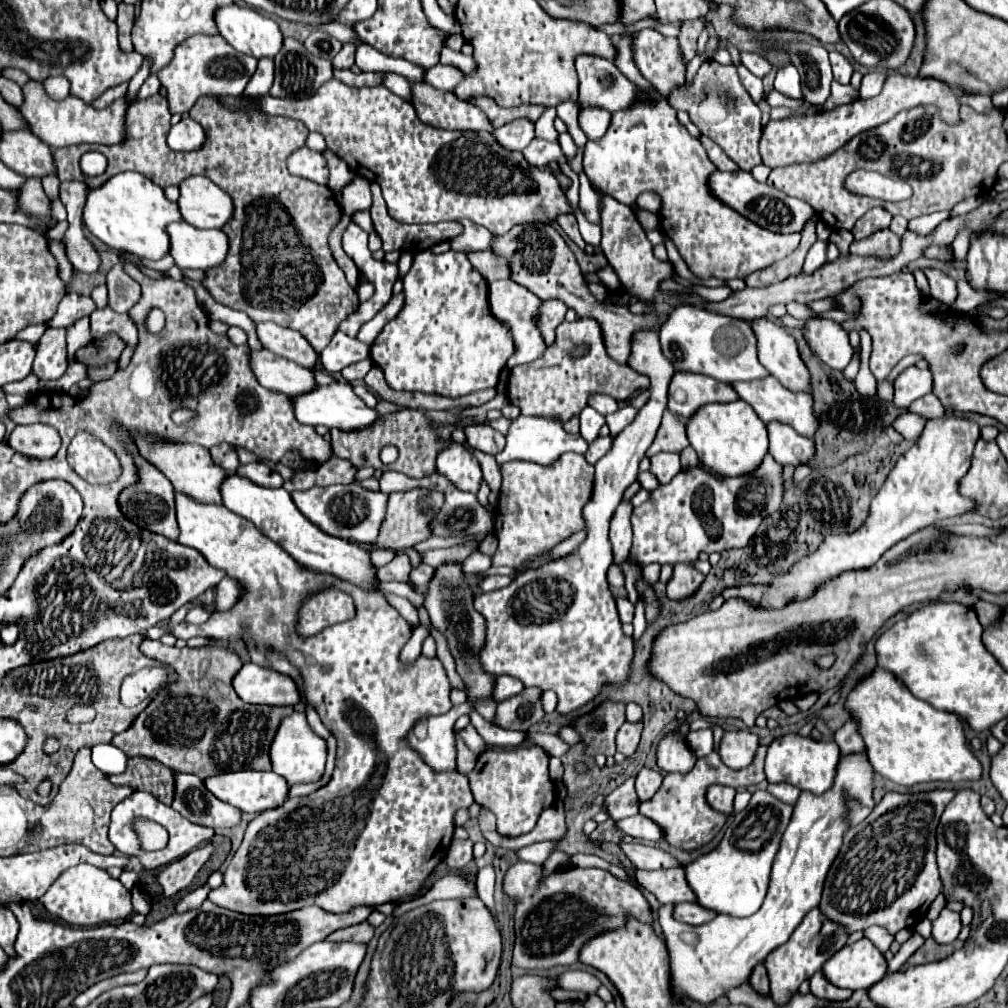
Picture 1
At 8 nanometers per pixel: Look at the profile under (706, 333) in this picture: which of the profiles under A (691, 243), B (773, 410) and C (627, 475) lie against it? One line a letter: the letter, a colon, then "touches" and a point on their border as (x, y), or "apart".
A: apart
B: touches (750, 379)
C: touches (662, 349)

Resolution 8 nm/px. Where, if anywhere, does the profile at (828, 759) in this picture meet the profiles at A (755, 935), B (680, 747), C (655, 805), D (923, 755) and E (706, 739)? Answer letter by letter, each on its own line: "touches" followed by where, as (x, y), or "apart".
A: touches (830, 787)
B: apart
C: touches (765, 763)
D: apart
E: apart

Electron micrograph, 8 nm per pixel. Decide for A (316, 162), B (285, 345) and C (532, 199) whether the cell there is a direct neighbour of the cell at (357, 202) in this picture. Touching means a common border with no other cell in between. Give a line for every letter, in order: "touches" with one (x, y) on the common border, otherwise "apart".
A: apart
B: apart
C: touches (362, 177)

